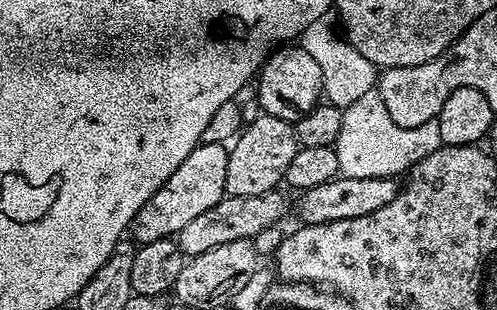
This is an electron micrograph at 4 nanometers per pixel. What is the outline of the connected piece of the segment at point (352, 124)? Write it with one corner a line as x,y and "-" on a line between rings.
376,88
343,109
341,133
334,145
341,175
354,178
397,177
441,146
436,119
428,119
421,126
398,126

